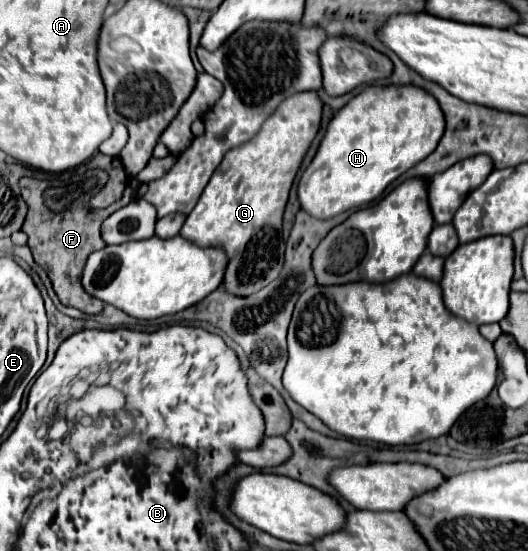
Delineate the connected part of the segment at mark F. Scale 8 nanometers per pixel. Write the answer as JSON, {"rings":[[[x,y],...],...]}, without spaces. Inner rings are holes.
{"rings":[[[24,177],[20,179],[20,191],[22,191],[22,199],[28,203],[28,215],[26,215],[26,221],[24,221],[24,227],[22,231],[28,235],[28,247],[32,249],[32,255],[34,255],[34,261],[48,273],[52,285],[54,285],[54,291],[60,299],[60,303],[64,305],[70,305],[70,307],[76,307],[80,309],[82,313],[90,313],[94,315],[96,313],[96,303],[98,299],[88,295],[80,283],[82,279],[82,271],[84,271],[84,265],[86,265],[86,259],[90,253],[106,247],[104,239],[100,237],[100,225],[102,221],[116,209],[124,207],[126,203],[130,203],[134,197],[136,197],[136,191],[140,187],[140,181],[132,179],[128,183],[128,187],[124,189],[124,195],[122,199],[118,199],[116,203],[112,203],[110,207],[106,209],[88,209],[84,203],[78,207],[78,209],[68,209],[64,213],[52,213],[50,209],[44,207],[44,201],[42,201],[42,191],[46,189],[48,185],[44,181],[38,181],[38,179],[32,179],[32,177]]]}

